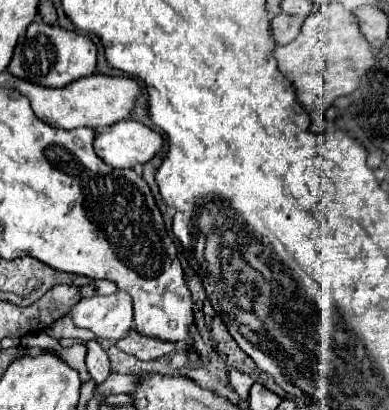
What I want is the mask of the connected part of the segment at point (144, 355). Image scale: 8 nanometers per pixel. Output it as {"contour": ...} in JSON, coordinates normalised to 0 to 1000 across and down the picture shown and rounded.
{"contour":[[[334,802],[334,812],[319,827],[298,832],[298,846],[314,851],[319,861],[344,866],[360,880],[391,880],[401,871],[416,871],[416,866],[447,856],[442,837],[401,832],[401,827],[386,827],[386,822],[365,822],[350,802]]]}

